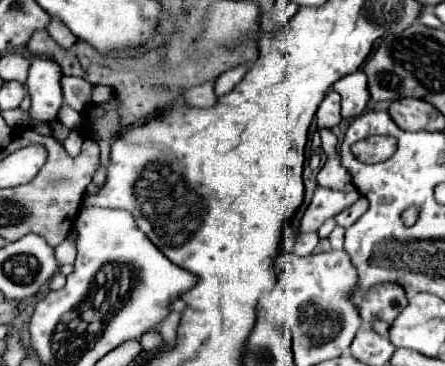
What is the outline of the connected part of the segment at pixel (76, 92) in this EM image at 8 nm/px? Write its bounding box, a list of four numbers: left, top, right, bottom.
[60,76,92,112]

